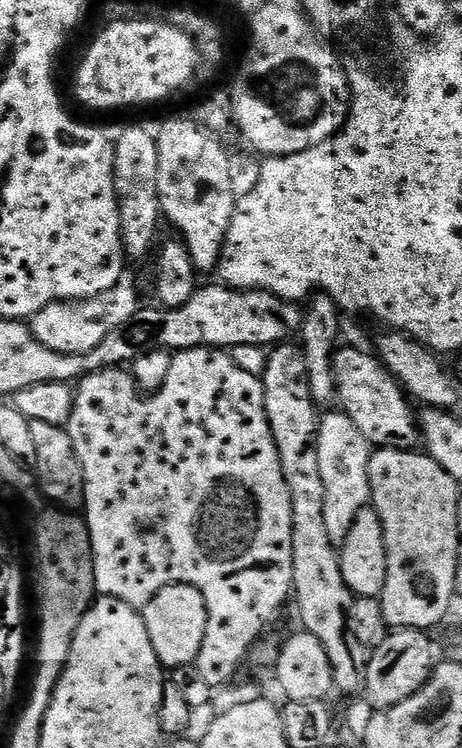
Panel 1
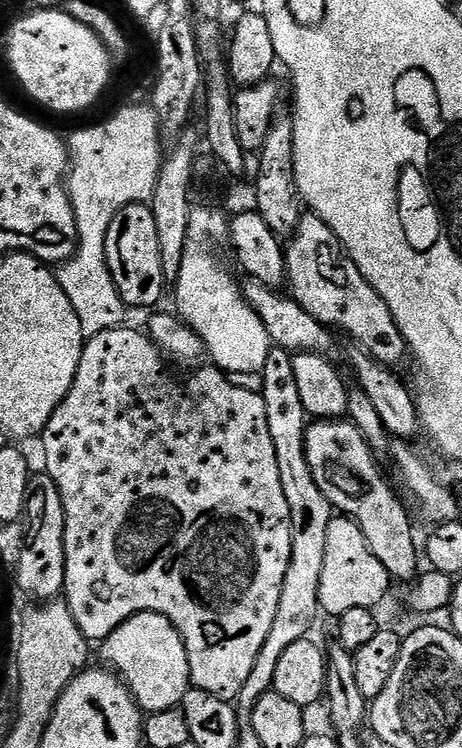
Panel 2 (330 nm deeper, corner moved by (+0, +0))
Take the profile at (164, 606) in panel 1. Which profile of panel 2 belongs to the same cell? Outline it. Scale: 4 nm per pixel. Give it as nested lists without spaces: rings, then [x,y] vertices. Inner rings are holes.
[[[143,612],[122,622],[99,648],[104,655],[103,663],[128,685],[132,697],[145,713],[177,707],[190,690],[192,671],[184,640],[162,614]]]

